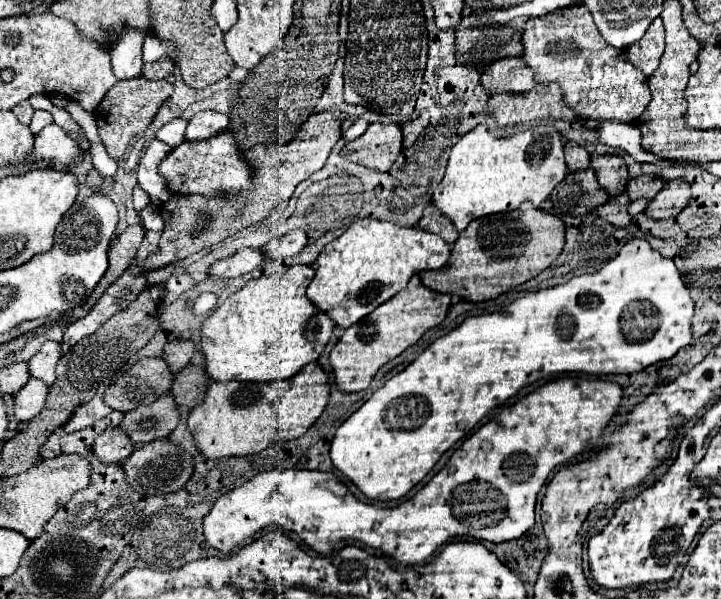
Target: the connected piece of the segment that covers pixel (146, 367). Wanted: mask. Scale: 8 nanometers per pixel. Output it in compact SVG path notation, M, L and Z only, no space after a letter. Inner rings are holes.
M144 358L106 390L104 402L112 410L130 412L142 404L158 400L162 394L168 394L172 380L174 374L164 358Z

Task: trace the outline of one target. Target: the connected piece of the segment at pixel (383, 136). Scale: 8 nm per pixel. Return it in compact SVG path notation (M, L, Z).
M370 124L368 130L348 142L342 156L374 170L390 170L402 152L402 132L398 124Z

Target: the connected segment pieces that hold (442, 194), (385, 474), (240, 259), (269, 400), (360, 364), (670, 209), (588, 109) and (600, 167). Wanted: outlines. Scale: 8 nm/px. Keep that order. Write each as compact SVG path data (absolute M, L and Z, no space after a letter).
M480 124L452 148L446 174L434 190L432 200L440 212L454 222L456 230L462 232L472 220L510 212L524 200L532 200L534 206L540 206L562 182L566 172L562 136L552 124L522 130L506 138L496 138L486 124Z
M634 238L630 242L626 242L618 256L612 258L606 266L602 266L598 272L594 274L582 274L582 276L574 276L564 284L558 284L554 288L546 288L546 290L538 290L538 292L530 292L518 300L514 300L512 304L508 304L506 308L492 312L492 314L482 314L482 316L470 316L466 318L458 328L454 328L452 332L448 332L446 336L438 338L436 342L432 342L410 366L406 366L406 370L402 370L400 374L396 374L394 378L390 378L380 390L376 390L372 394L372 398L362 404L338 430L336 436L332 440L332 448L330 448L330 458L334 462L334 468L338 468L344 476L348 476L362 494L366 494L370 500L396 500L406 496L418 482L424 480L424 476L434 468L434 464L440 460L440 456L452 448L460 438L464 438L492 408L496 408L500 402L508 400L510 396L514 396L520 388L524 388L526 384L532 384L540 378L548 378L550 374L560 374L560 372L586 372L586 374L632 374L632 372L640 372L644 368L648 368L650 364L662 362L662 360L670 360L680 348L684 348L686 344L690 344L692 340L692 314L694 314L694 300L690 298L690 290L688 286L682 282L680 272L676 270L674 260L664 258L660 252L652 250L652 246L642 240L642 238Z
M244 248L236 252L234 256L212 264L208 274L216 278L236 278L236 276L252 272L256 266L260 266L262 260L264 260L264 252L260 248Z
M318 362L308 364L296 376L278 382L214 382L206 392L204 402L190 412L188 430L206 458L248 456L266 450L270 444L300 438L320 418L328 404L328 396L328 374Z
M420 276L410 278L404 290L400 290L394 298L390 298L390 302L378 306L374 314L368 314L366 318L362 318L362 322L350 326L338 340L338 344L332 348L330 364L334 368L338 388L342 392L366 390L378 368L384 366L388 360L400 356L406 348L414 346L424 332L438 326L446 318L448 308L450 308L450 294L440 294L426 288Z
M672 180L648 202L646 214L654 220L674 218L690 200L690 184L686 180Z
M572 6L566 10L558 10L548 16L532 18L524 28L524 56L522 60L532 68L536 84L542 82L558 82L564 92L566 106L574 108L580 118L586 120L622 120L634 122L642 116L648 102L652 100L648 90L648 76L642 74L634 64L628 62L626 52L614 50L606 46L604 38L598 34L598 28L592 20L592 14L586 6Z
M592 152L592 170L598 176L598 182L610 196L620 196L626 190L628 182L628 168L626 160L616 154L598 154Z

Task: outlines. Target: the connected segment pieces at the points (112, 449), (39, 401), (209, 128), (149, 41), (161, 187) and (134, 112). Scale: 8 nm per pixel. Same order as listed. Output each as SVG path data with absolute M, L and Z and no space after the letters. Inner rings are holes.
M108 428L94 442L94 454L106 464L110 462L124 464L132 452L134 452L134 442L122 428Z
M30 378L24 388L16 394L16 404L14 404L14 414L20 422L26 422L34 416L38 416L46 404L48 396L48 386L44 382L38 382L36 378Z
M198 112L186 126L186 136L192 136L192 140L206 140L214 134L222 132L228 126L228 116L220 112Z
M148 34L146 36L146 42L144 42L144 62L156 62L160 58L176 58L176 48L172 46L172 42L166 42L166 40L160 40L156 38L154 34Z
M152 140L146 148L146 152L142 154L140 158L140 164L138 164L138 184L142 190L146 190L152 198L152 204L154 206L162 206L164 202L170 200L172 192L168 190L164 178L160 176L158 172L158 166L162 162L162 158L170 152L172 148L166 146L164 142L160 140Z
M144 76L132 78L132 80L122 80L116 86L110 88L110 92L104 96L100 106L94 112L96 124L98 124L98 134L100 140L104 142L108 154L114 160L120 160L130 144L130 140L138 134L142 134L152 118L156 116L160 104L174 92L174 86L168 84L166 80L148 80Z

